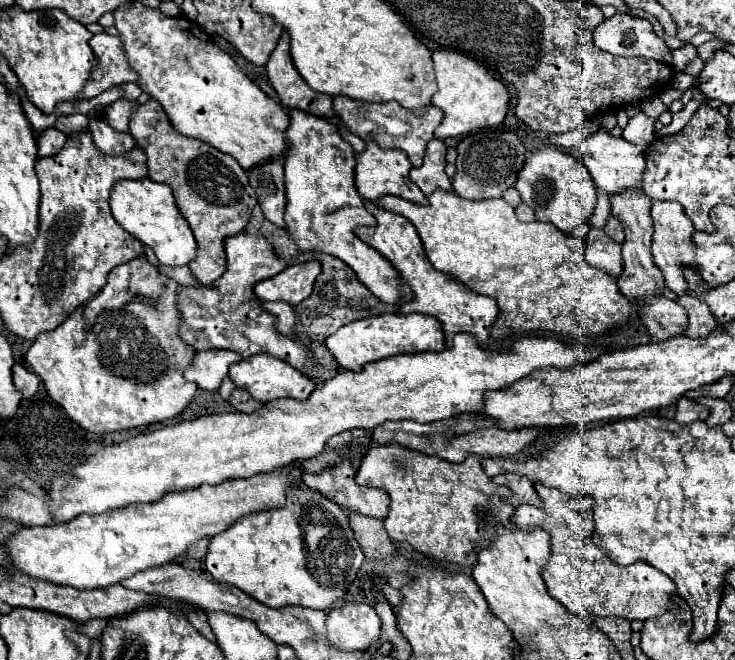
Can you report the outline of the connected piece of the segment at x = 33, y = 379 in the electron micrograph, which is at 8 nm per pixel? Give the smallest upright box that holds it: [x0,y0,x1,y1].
[14,363,38,399]

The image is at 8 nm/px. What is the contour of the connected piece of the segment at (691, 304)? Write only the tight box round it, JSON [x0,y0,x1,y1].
[686,295,718,337]

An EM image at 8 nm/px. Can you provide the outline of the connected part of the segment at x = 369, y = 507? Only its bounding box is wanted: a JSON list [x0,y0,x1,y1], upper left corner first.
[302,459,388,517]

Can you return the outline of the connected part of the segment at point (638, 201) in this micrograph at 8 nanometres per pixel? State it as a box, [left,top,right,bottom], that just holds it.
[608,189,666,299]

